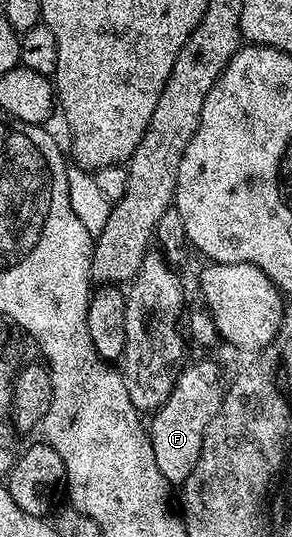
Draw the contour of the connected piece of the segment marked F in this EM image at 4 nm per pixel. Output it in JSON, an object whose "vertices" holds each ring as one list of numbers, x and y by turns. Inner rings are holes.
{"vertices":[[197,360,192,366,184,365,178,371,169,400,165,400,165,404,154,411,152,418,155,419,149,422,153,456,157,459,157,468,161,468,161,476,165,476,169,484,181,484,189,472,193,472,201,456,201,444,209,428,209,420,217,416,215,408,218,402,218,374,214,366,207,365,204,360]]}

